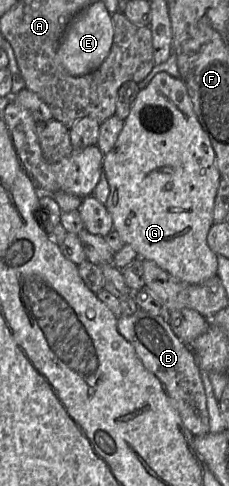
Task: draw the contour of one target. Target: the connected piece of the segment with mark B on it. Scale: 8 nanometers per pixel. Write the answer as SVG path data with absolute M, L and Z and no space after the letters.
M138 309L129 316L117 319L118 332L134 347L138 358L145 368L153 373L177 409L184 426L194 436L209 433L209 413L201 372L191 349L173 332L166 313L152 315Z

